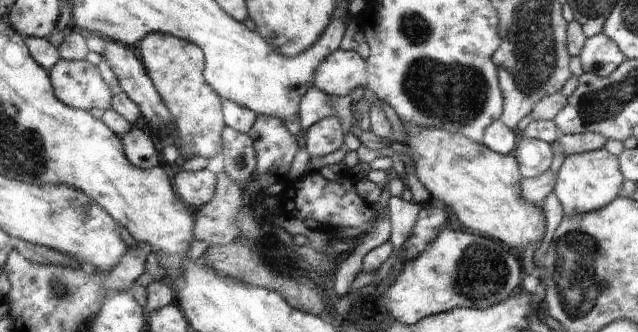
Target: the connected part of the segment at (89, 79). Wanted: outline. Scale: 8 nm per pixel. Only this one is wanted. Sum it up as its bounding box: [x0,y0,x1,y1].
[50,59,111,111]

